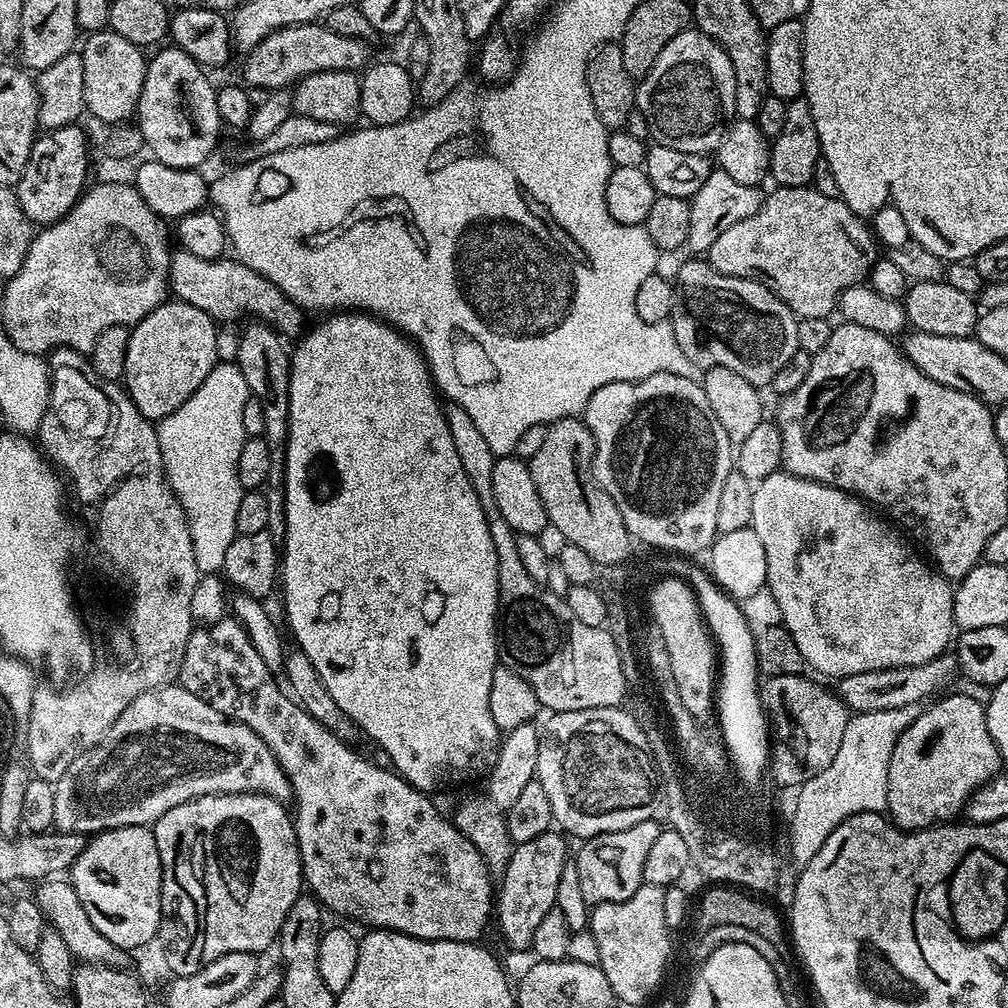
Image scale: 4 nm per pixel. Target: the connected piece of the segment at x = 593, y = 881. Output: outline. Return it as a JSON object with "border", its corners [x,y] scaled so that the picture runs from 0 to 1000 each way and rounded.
{"border":[[[650,813],[633,815],[623,823],[593,827],[574,838],[575,846],[570,846],[571,881],[576,891],[588,901],[601,895],[617,895],[630,887],[639,876],[637,859],[641,859],[641,843],[645,843],[649,831],[657,824]]]}

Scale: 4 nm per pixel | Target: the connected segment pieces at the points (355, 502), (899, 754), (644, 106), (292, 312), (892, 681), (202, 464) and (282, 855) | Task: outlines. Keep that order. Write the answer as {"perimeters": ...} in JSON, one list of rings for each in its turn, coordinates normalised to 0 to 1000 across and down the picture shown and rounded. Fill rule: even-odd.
{"perimeters":[[[[337,308],[332,312],[325,312],[313,326],[303,328],[297,334],[298,342],[289,350],[290,366],[288,367],[288,415],[286,424],[286,450],[285,460],[282,463],[282,513],[284,514],[284,530],[280,537],[280,581],[282,577],[282,607],[286,610],[286,623],[296,643],[308,653],[319,677],[322,678],[331,695],[342,705],[346,713],[353,718],[358,727],[365,729],[379,745],[385,749],[384,757],[396,766],[402,774],[406,774],[411,781],[425,788],[428,782],[437,782],[439,778],[452,778],[455,774],[464,774],[467,770],[479,771],[487,763],[496,744],[498,724],[490,716],[490,708],[486,708],[486,677],[494,666],[494,604],[496,601],[496,586],[494,585],[494,554],[490,546],[490,538],[486,534],[486,526],[482,514],[478,510],[478,502],[474,498],[474,490],[470,490],[470,482],[466,482],[466,474],[462,474],[462,466],[458,466],[458,454],[454,454],[454,446],[450,446],[450,435],[446,431],[446,423],[440,414],[440,405],[437,401],[433,379],[429,375],[429,368],[425,365],[425,358],[421,350],[413,344],[410,338],[395,325],[384,321],[376,313],[367,313],[364,310],[352,308]]],[[[953,688],[939,690],[933,692],[938,694],[930,693],[922,697],[918,707],[904,717],[887,740],[882,760],[879,806],[884,815],[894,823],[923,821],[947,814],[955,807],[964,787],[980,777],[984,771],[993,769],[992,745],[986,732],[982,732],[982,724],[978,720],[977,699]]],[[[691,30],[673,33],[653,54],[648,67],[631,83],[630,106],[644,123],[644,136],[650,142],[665,145],[665,149],[677,149],[681,153],[709,152],[714,138],[718,135],[719,127],[730,115],[729,77],[728,65],[712,41]]],[[[179,248],[172,253],[171,267],[167,277],[170,293],[174,297],[182,298],[188,304],[196,304],[196,308],[200,308],[215,319],[238,316],[241,318],[243,316],[241,313],[247,310],[250,313],[247,314],[270,322],[283,334],[294,335],[303,328],[303,311],[298,303],[293,302],[284,292],[280,292],[280,288],[276,288],[276,284],[272,284],[272,280],[268,280],[260,272],[248,268],[233,256],[205,258]]],[[[938,649],[927,652],[923,657],[911,661],[895,661],[879,665],[855,665],[855,669],[832,672],[831,689],[846,707],[871,704],[888,704],[903,696],[918,696],[936,688],[940,678],[950,671],[949,652]],[[928,687],[933,687],[929,688]],[[925,690],[925,691],[921,691]]],[[[218,359],[208,367],[204,379],[200,379],[200,383],[196,383],[196,387],[192,387],[192,391],[185,395],[185,399],[181,399],[177,407],[173,407],[173,411],[161,415],[154,422],[167,481],[183,503],[183,509],[187,511],[188,534],[192,538],[192,552],[199,568],[202,569],[217,568],[221,564],[224,546],[236,531],[234,527],[236,498],[240,491],[236,478],[236,450],[244,436],[240,423],[240,407],[244,407],[246,396],[248,396],[246,380],[238,364],[233,359],[226,361]]],[[[227,786],[213,790],[200,790],[197,794],[189,794],[179,800],[179,821],[175,825],[202,824],[202,830],[190,845],[198,845],[194,853],[198,853],[198,865],[202,865],[202,877],[206,877],[206,929],[202,932],[197,953],[201,956],[212,954],[212,950],[220,950],[220,946],[229,944],[248,944],[258,946],[261,940],[275,936],[276,926],[284,915],[288,901],[300,888],[300,866],[298,864],[298,840],[294,834],[294,818],[281,797],[271,790],[252,786]],[[222,837],[234,845],[234,849],[226,849],[226,857],[222,857]]]]}

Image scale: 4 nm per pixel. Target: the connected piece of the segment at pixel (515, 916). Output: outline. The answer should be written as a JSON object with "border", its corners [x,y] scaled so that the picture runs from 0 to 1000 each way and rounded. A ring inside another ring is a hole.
{"border":[[[545,823],[542,827],[534,827],[534,831],[529,831],[527,835],[518,835],[509,840],[508,849],[498,866],[500,874],[497,877],[495,874],[494,892],[490,897],[491,916],[492,913],[496,916],[496,925],[506,939],[523,941],[538,911],[553,900],[552,888],[556,885],[560,856],[565,853],[563,835],[555,824]]]}

